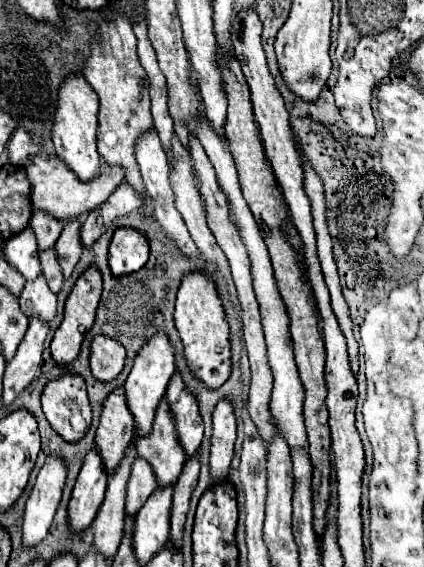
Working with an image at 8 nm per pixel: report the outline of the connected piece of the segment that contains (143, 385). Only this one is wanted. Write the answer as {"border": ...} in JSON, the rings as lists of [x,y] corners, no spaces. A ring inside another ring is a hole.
{"border":[[[158,332],[154,336],[150,336],[146,340],[146,344],[140,348],[140,352],[134,358],[134,366],[130,370],[130,376],[124,384],[126,388],[126,400],[128,400],[128,408],[136,420],[138,426],[138,436],[146,436],[152,428],[152,420],[154,420],[154,412],[158,402],[162,400],[168,380],[172,378],[176,366],[174,366],[174,348],[170,338],[164,332]]]}

